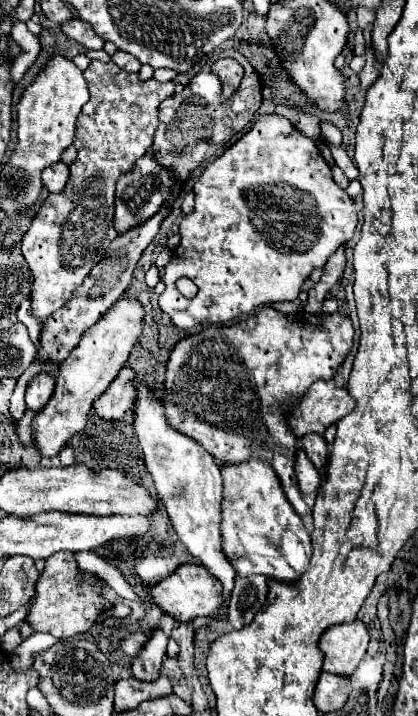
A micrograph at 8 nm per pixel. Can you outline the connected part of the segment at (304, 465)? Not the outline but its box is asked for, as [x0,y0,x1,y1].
[295,449,321,499]

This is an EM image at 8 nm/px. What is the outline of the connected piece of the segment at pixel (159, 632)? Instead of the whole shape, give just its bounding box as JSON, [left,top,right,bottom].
[131,629,167,681]

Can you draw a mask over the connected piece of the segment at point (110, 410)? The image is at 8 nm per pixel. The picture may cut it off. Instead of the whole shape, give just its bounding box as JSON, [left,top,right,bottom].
[93,367,135,421]

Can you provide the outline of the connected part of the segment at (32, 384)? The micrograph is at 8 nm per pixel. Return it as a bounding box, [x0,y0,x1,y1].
[27,373,55,411]

